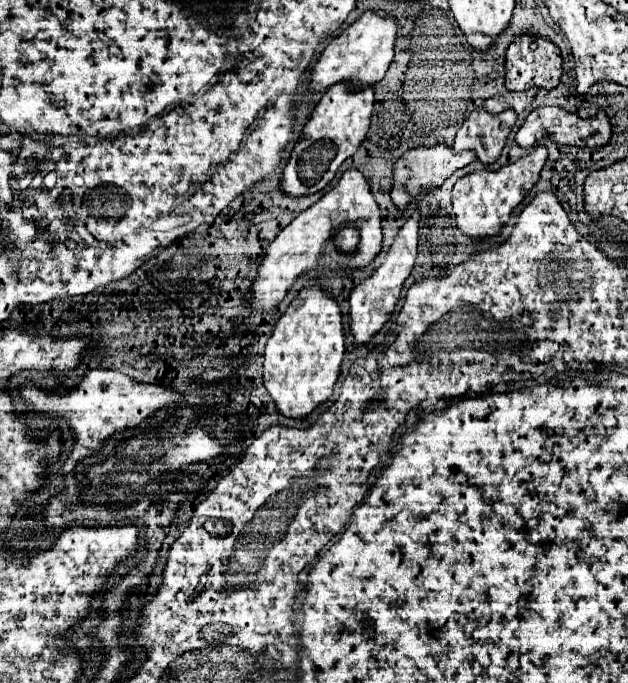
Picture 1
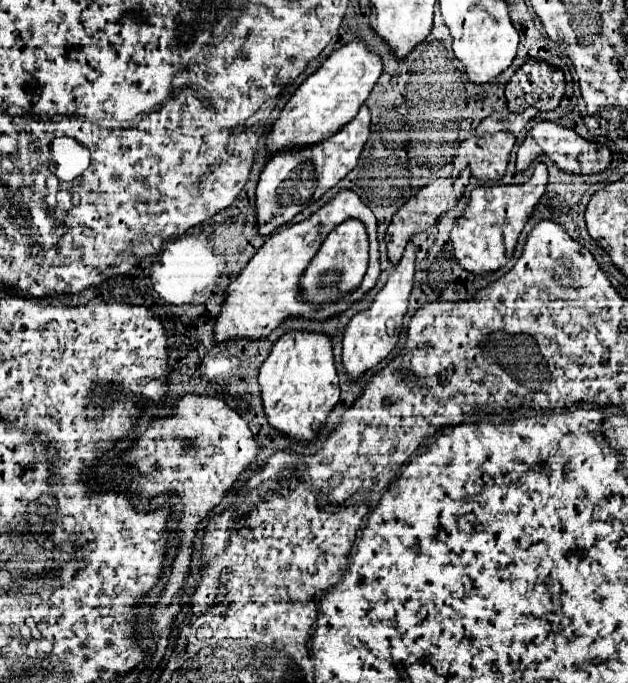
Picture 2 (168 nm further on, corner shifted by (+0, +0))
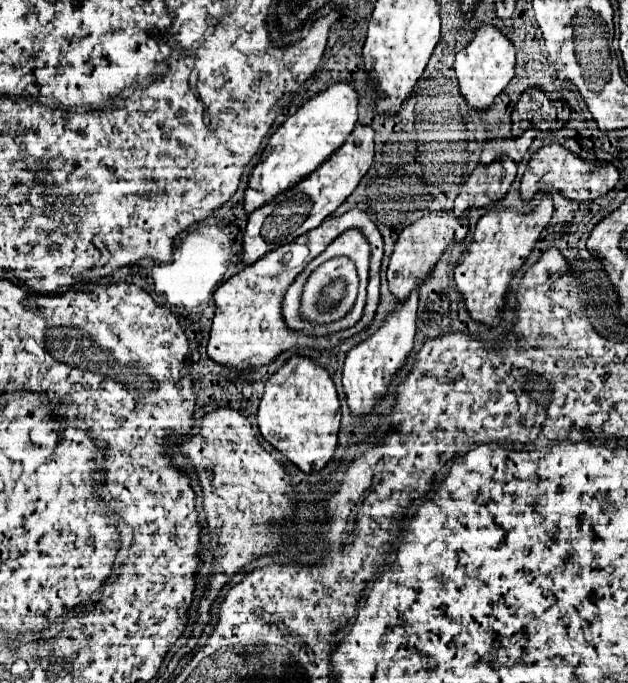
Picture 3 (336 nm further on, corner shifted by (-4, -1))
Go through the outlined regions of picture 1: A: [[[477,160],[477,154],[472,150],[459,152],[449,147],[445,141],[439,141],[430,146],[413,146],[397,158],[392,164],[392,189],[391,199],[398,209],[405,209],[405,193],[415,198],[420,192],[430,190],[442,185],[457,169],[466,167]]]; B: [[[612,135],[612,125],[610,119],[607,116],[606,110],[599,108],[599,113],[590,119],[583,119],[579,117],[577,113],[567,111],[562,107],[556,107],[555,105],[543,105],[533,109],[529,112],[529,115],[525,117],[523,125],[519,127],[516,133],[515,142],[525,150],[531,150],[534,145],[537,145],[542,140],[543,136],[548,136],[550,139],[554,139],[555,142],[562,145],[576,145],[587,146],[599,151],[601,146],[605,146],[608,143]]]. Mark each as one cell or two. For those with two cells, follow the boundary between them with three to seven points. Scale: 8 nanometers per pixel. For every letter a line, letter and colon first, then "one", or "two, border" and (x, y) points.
A: one
B: one

